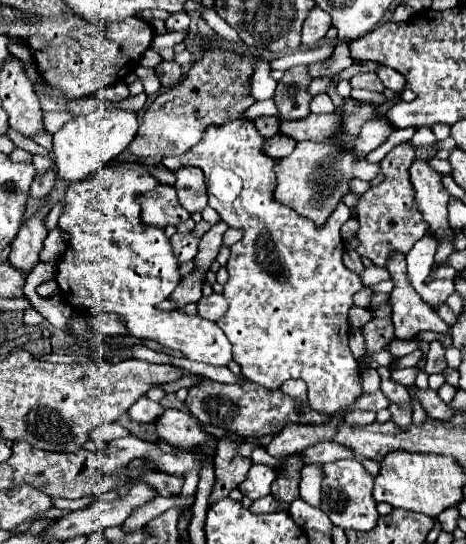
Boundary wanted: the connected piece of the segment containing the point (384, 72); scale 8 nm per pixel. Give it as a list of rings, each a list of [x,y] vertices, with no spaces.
[[[379,67],[379,69],[377,69],[377,75],[379,75],[379,79],[383,81],[383,85],[389,87],[391,91],[395,91],[395,93],[401,93],[401,91],[403,91],[403,87],[405,87],[405,77],[403,77],[399,71],[395,71],[395,69],[391,69],[391,67]]]

